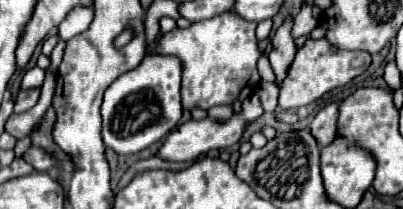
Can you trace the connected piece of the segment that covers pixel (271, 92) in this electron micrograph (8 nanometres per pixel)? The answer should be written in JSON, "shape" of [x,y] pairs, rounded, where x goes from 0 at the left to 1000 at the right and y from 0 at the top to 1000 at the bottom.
{"shape":[[[648,392],[643,421],[638,421],[638,459],[648,469],[648,498],[653,498],[653,526],[658,536],[682,536],[687,526],[687,450],[692,450],[692,421],[672,392]]]}

